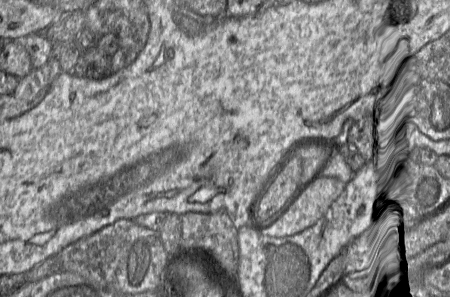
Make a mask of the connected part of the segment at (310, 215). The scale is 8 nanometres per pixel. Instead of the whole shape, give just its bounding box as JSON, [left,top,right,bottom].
[256,176,346,237]

